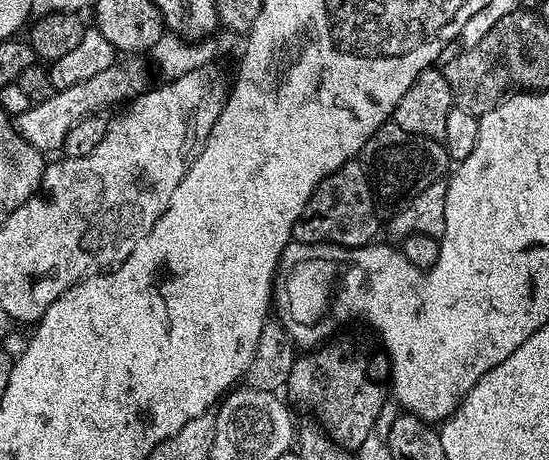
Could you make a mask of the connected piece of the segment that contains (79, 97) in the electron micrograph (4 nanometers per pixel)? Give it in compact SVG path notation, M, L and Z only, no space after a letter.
M137 56L114 61L113 65L103 68L103 72L98 72L96 76L91 76L88 80L79 80L79 84L71 84L71 88L58 90L47 100L32 103L27 112L16 115L17 133L37 150L60 151L67 140L67 132L71 132L71 128L79 124L81 118L87 117L88 114L96 114L102 108L109 108L105 106L113 106L116 102L128 103L137 95L145 93L150 82L149 74L141 61Z

